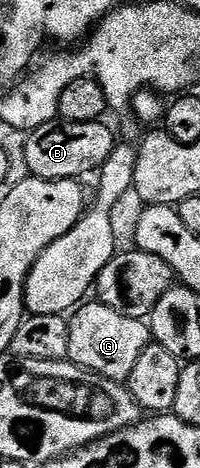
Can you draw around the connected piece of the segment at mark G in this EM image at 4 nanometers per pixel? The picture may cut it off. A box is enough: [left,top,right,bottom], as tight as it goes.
[68,301,151,383]

